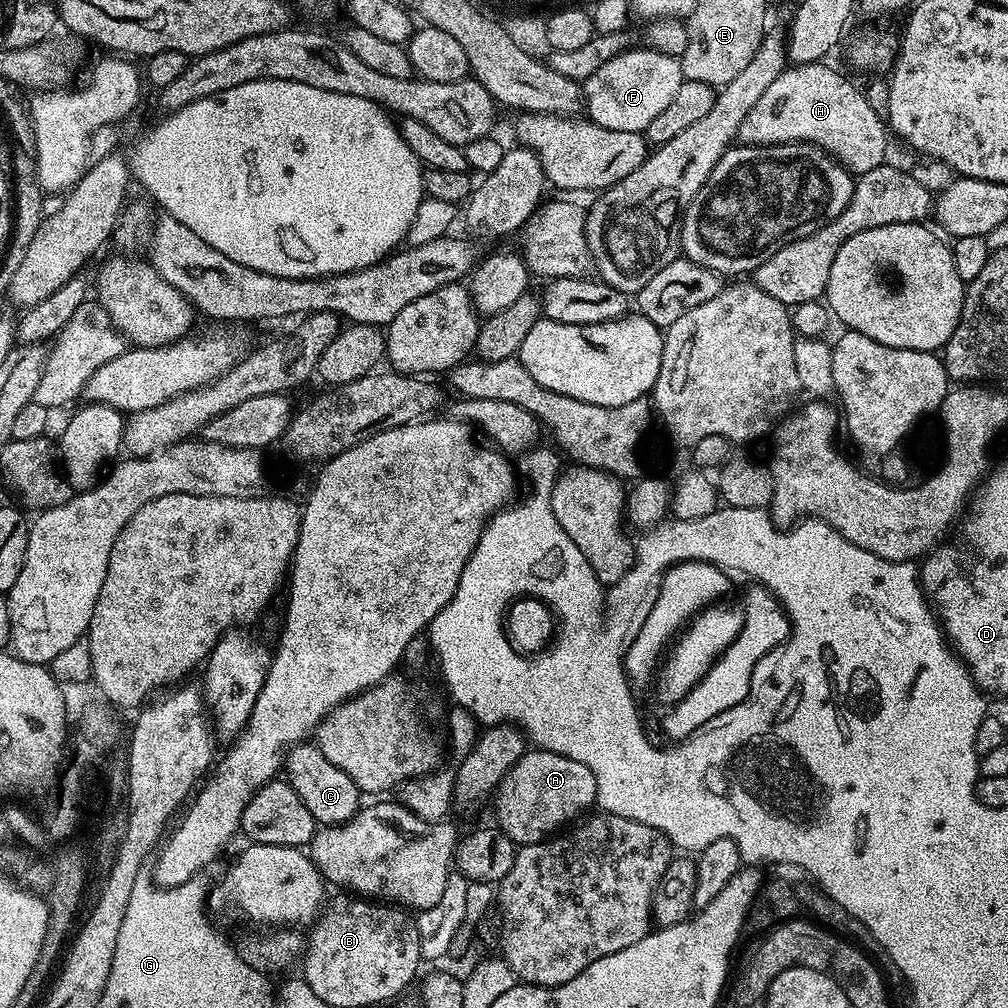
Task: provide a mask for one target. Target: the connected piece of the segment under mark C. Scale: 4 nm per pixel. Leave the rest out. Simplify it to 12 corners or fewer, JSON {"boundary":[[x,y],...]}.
{"boundary":[[315,743],[291,745],[286,779],[317,825],[361,807],[356,783]]}

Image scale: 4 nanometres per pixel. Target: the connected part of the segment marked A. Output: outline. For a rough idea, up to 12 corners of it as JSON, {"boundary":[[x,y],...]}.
{"boundary":[[526,750],[497,784],[495,827],[537,844],[596,804],[594,774]]}

